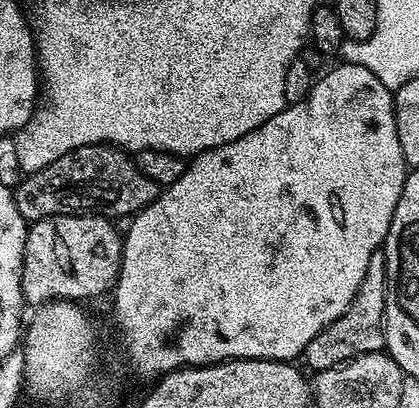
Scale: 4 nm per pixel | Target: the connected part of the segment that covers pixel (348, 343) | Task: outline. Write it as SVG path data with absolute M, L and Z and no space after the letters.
M377 252L369 259L369 267L365 271L365 279L361 279L361 287L357 287L357 295L345 307L345 311L333 323L329 323L310 343L305 350L306 368L311 371L334 369L346 361L352 361L366 353L382 353L383 316L387 302L387 260L383 252Z

